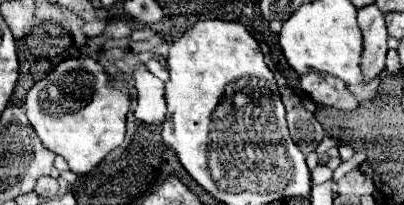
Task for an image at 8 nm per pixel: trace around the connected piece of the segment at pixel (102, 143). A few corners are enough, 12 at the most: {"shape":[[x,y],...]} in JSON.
{"shape":[[96,60],[30,88],[40,142],[84,176],[118,148],[130,98]]}

